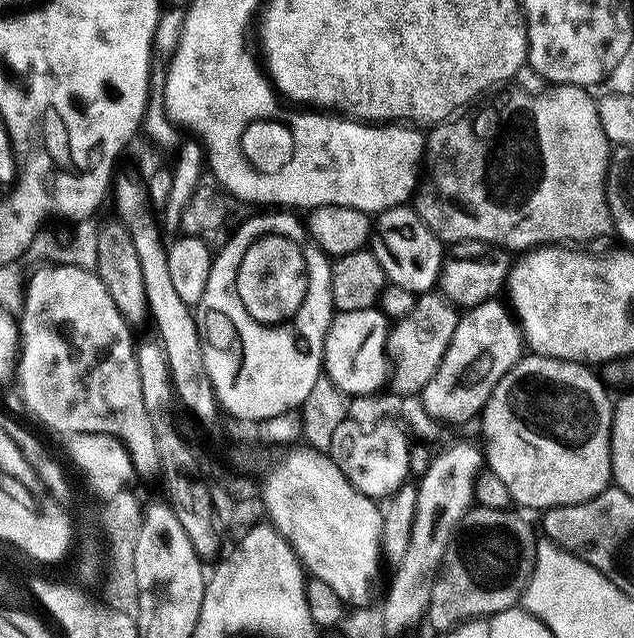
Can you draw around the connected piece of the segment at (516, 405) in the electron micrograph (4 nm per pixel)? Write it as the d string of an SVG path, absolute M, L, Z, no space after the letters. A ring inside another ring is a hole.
M525 355L522 356L515 367L511 367L511 371L507 371L507 375L503 375L503 379L499 379L495 391L491 391L484 409L479 414L481 433L485 436L483 457L487 462L488 472L499 475L499 479L503 479L503 484L507 486L507 491L511 491L513 500L518 506L521 504L526 505L529 509L544 511L554 509L556 505L578 505L584 501L589 501L595 495L599 495L604 489L610 488L613 475L613 456L609 450L609 444L611 443L611 431L613 430L614 402L611 397L609 401L609 393L605 390L604 383L593 373L596 372L584 363L560 361L554 357Z

